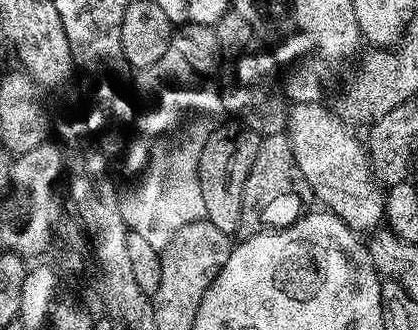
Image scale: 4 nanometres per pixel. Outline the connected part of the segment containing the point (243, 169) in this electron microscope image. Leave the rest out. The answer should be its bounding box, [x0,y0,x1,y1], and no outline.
[199,124,262,236]

